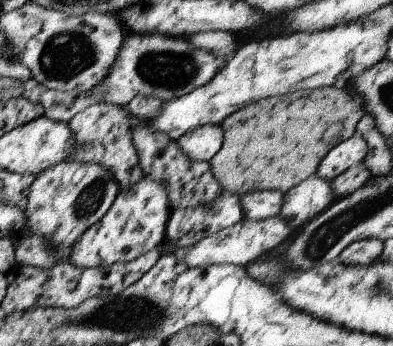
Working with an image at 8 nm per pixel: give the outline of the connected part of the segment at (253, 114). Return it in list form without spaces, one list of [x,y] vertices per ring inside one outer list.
[[[334,85],[311,90],[299,89],[252,102],[232,112],[219,123],[222,145],[208,160],[210,171],[226,194],[239,196],[263,189],[284,193],[313,175],[319,161],[331,148],[355,134],[355,125],[363,115],[360,102],[349,96],[345,88],[338,89]]]

